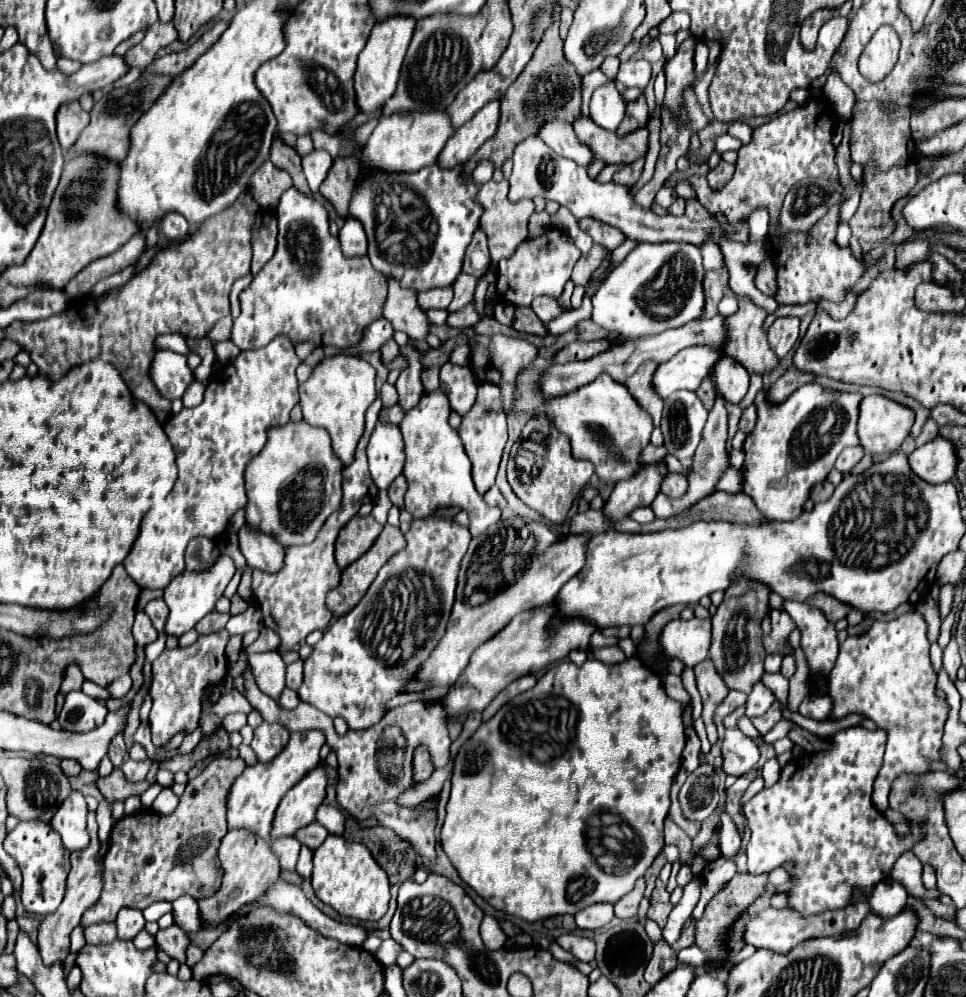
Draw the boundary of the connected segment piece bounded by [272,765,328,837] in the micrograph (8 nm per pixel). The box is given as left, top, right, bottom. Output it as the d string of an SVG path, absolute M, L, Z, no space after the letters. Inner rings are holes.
M322 765L314 767L284 799L280 801L274 817L272 835L294 835L300 827L306 827L314 821L316 809L322 805L326 797L326 769Z

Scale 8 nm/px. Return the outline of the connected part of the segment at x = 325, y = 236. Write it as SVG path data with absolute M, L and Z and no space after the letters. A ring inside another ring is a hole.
M290 187L282 199L280 199L280 205L276 209L276 215L278 215L278 227L280 227L280 233L278 233L278 249L274 253L274 257L262 267L260 275L254 275L252 283L248 289L242 291L240 295L240 315L234 319L234 325L232 325L232 333L230 333L230 341L238 347L238 349L260 349L260 347L266 347L274 337L278 335L286 335L292 339L292 343L300 343L300 341L314 341L318 345L336 345L340 349L344 347L352 347L356 345L360 339L362 339L362 333L364 329L374 321L374 319L380 319L380 311L382 311L382 305L384 305L384 299L386 299L386 279L380 271L376 271L370 263L368 257L344 257L342 249L340 249L340 241L338 237L332 237L330 231L328 231L328 213L324 209L322 203L318 203L316 199L312 197L306 197L302 195L300 191L296 191L294 187Z

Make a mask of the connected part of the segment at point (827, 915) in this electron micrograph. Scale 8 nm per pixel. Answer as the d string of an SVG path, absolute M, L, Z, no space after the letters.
M864 899L856 907L846 907L840 911L824 911L820 915L810 915L810 917L800 917L796 911L790 911L788 907L784 907L782 911L776 911L770 907L750 919L750 923L744 929L742 941L756 949L772 949L776 953L784 953L784 951L790 951L792 947L796 947L798 943L802 943L804 939L848 933L848 931L856 929L868 913L870 913L870 905Z

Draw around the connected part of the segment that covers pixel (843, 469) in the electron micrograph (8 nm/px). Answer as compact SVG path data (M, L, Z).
M858 445L858 447L848 447L848 449L844 449L844 451L838 455L834 467L836 467L840 473L848 473L848 471L862 459L862 455L864 455L864 449L862 449L860 445Z

